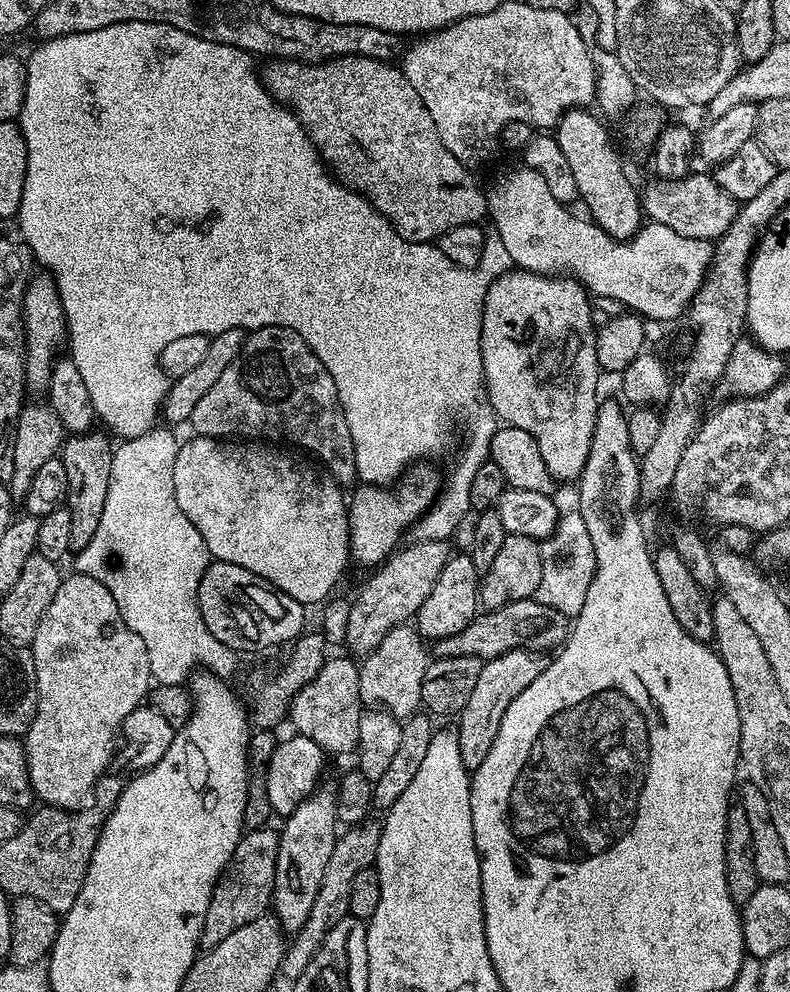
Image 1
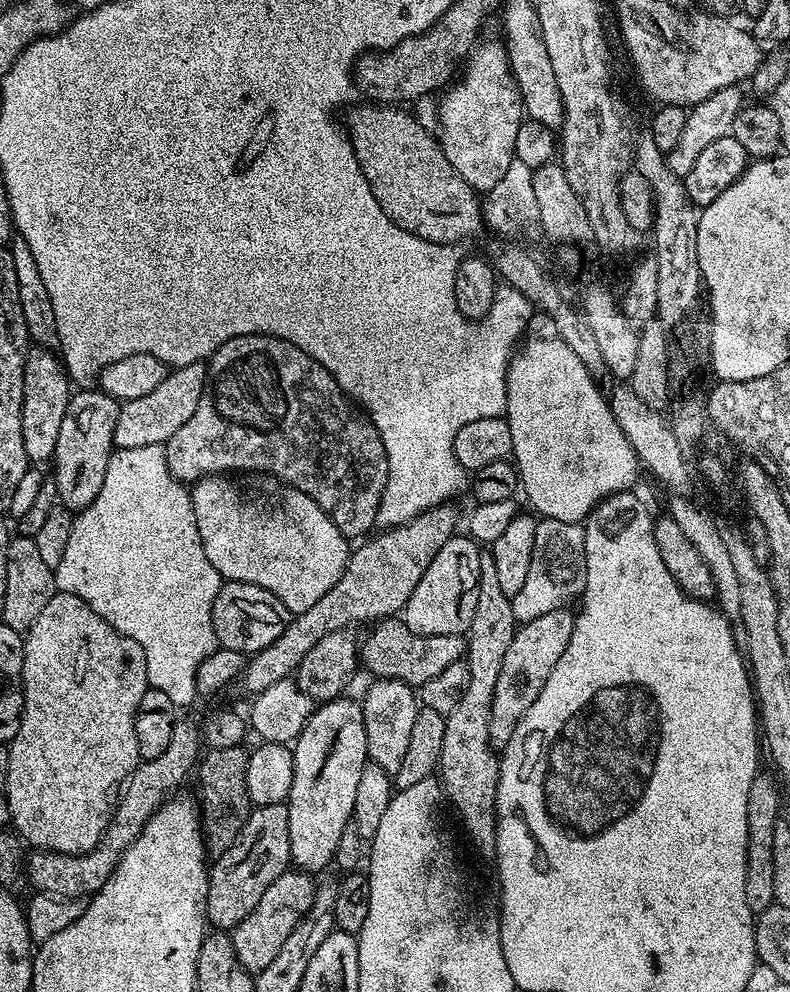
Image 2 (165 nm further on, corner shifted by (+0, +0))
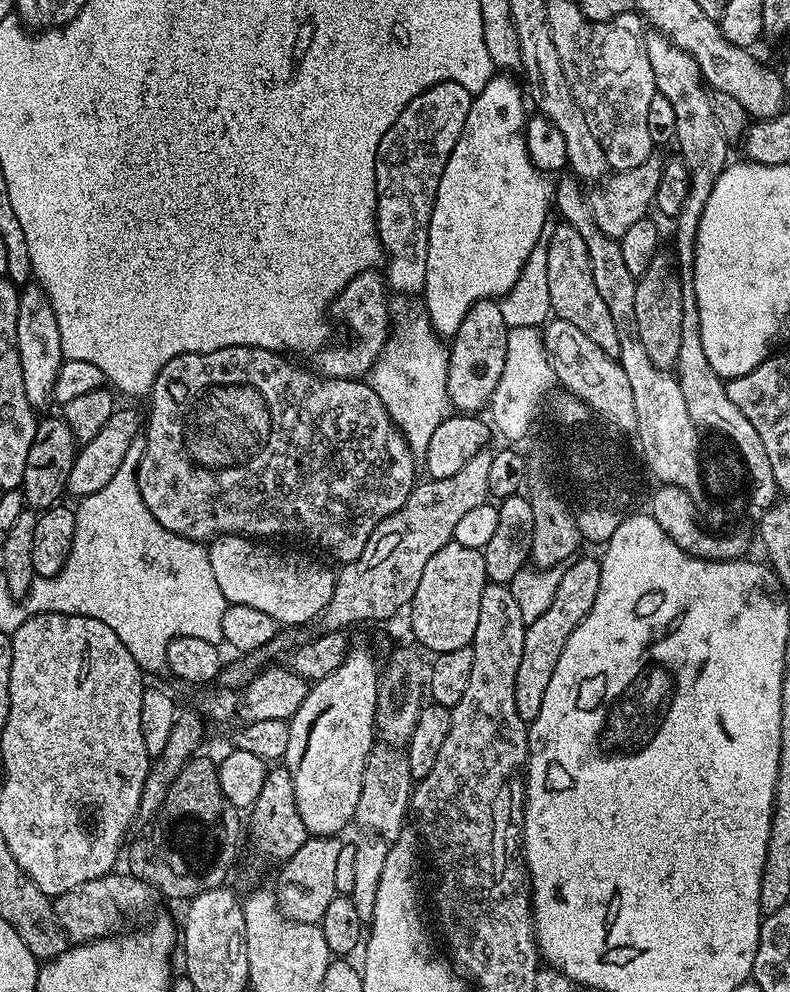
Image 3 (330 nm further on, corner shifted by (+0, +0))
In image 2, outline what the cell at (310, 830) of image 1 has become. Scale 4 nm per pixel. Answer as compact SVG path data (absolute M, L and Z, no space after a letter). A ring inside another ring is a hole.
M349 698L321 703L294 741L294 782L287 798L292 864L309 874L331 865L342 834L350 827L362 770L369 763L364 710Z

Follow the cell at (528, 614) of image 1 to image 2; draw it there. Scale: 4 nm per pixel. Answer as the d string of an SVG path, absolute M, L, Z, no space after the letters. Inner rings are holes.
M385 618L375 625L368 637L363 637L358 651L363 667L369 668L376 678L401 680L403 684L419 686L430 678L438 678L446 666L462 659L466 652L466 640L461 634L418 634L406 626L403 619Z

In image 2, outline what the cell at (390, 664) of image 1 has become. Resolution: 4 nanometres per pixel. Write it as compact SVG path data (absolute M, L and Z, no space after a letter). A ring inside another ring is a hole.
M376 678L371 681L368 693L362 699L364 710L364 725L366 726L366 742L371 763L382 766L389 774L409 759L414 747L416 717L418 715L418 696L413 685L403 684L401 680L385 680Z

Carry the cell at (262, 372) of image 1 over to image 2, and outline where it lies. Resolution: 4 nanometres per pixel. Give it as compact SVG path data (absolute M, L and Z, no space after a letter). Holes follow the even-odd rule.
M249 334L238 338L230 338L230 342L226 342L219 350L213 352L207 369L209 382L202 394L202 402L198 402L198 410L194 410L190 422L186 422L186 426L182 426L182 430L178 430L178 434L174 434L174 438L168 440L164 449L169 470L178 481L195 482L202 479L203 476L236 474L232 472L248 472L252 469L256 472L269 472L270 475L277 476L280 479L277 481L281 485L297 488L302 490L302 494L314 498L314 502L318 502L318 506L322 506L322 510L326 510L326 514L334 522L334 526L338 526L338 530L344 536L349 538L360 536L359 538L364 538L376 528L378 506L382 502L382 494L388 477L386 446L382 446L382 438L378 434L378 430L372 425L371 420L363 411L353 407L349 397L345 396L335 378L318 361L310 358L302 350L298 350L298 346L280 340L276 336Z

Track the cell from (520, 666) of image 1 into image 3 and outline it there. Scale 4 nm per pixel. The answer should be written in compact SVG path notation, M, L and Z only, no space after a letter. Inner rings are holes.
M595 555L582 556L573 559L559 573L557 589L554 591L553 602L549 609L524 629L522 662L518 662L518 678L514 678L514 706L516 713L525 722L538 718L546 686L550 686L550 678L554 678L554 666L558 666L558 658L562 658L562 650L570 634L580 625L582 618L590 614L590 606L594 606L594 598L598 598L599 559Z

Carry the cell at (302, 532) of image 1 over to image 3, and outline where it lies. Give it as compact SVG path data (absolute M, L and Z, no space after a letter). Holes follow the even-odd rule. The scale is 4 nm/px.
M231 534L217 535L216 539L211 541L208 548L208 557L210 558L210 570L214 570L214 578L218 582L218 590L222 590L224 599L229 604L241 604L242 606L254 606L254 610L262 610L262 614L270 614L270 618L276 620L277 625L284 624L308 624L312 619L319 617L323 613L324 608L330 602L330 598L334 594L334 586L336 585L336 572L333 569L323 568L320 564L315 564L312 560L280 560L280 556L272 548L267 548L267 543L257 542L255 539L246 536L234 536Z

